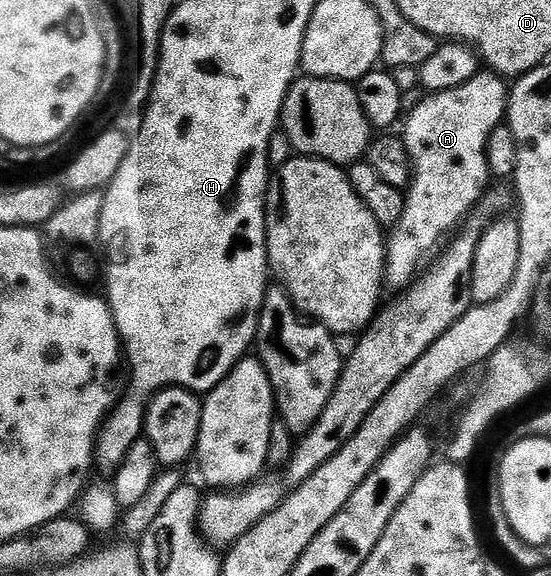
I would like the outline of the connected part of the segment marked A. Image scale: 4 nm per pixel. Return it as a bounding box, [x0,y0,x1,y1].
[386,69,509,289]

